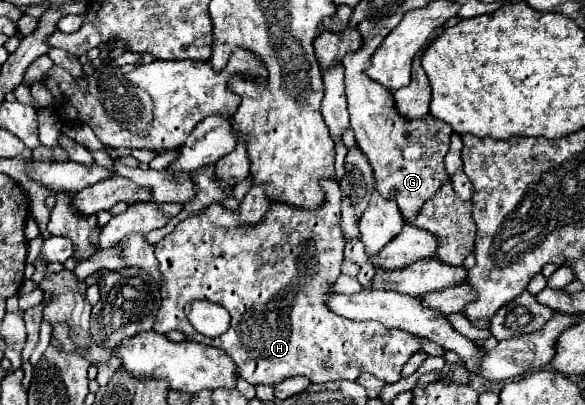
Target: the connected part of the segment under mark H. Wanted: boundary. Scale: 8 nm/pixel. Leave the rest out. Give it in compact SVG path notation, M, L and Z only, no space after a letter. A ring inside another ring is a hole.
M326 179L322 181L322 187L326 191L326 205L322 209L306 211L298 207L288 207L284 203L272 203L264 221L254 227L238 225L238 215L218 203L212 203L208 209L204 209L202 215L192 215L178 223L178 227L156 245L156 259L162 273L162 307L156 315L152 329L162 335L172 329L178 329L186 333L190 341L224 349L238 365L242 379L252 385L276 385L286 377L294 375L304 375L314 383L326 383L334 379L356 381L364 371L376 375L384 383L396 383L402 377L400 371L404 363L416 351L420 351L422 339L406 331L386 329L376 321L350 321L328 309L328 297L332 295L332 285L340 277L340 265L344 261L344 237L338 227L338 181ZM194 299L208 299L226 307L232 315L230 329L216 339L194 331L190 321L184 317L184 303Z

